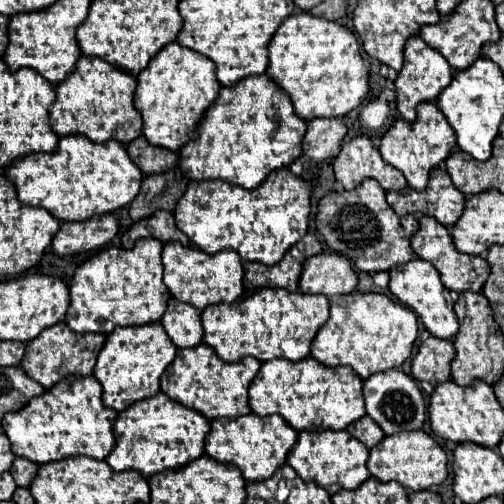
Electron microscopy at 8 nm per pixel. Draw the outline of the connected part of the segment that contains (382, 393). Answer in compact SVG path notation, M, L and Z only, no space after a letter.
M386 370L378 372L364 382L364 400L368 416L386 432L396 434L402 430L418 430L424 426L426 420L426 402L414 378L400 370Z

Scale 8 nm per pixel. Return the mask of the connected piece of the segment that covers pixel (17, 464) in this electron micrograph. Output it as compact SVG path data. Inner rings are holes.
M16 458L10 472L12 472L18 486L30 486L30 482L36 476L36 470L38 470L38 464L30 462L28 458Z

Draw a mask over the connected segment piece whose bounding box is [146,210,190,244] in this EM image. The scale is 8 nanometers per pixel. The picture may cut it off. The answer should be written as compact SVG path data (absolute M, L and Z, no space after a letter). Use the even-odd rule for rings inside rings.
M168 210L156 212L150 220L146 220L146 224L150 228L150 234L164 244L172 242L172 240L178 240L180 244L190 244L190 238L182 230L178 230L178 226L174 222L174 214Z

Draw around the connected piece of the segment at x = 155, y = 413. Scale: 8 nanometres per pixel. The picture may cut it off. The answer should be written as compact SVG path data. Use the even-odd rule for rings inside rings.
M164 392L144 398L134 406L118 414L114 424L116 446L106 458L116 472L136 470L146 478L162 470L180 470L186 462L192 462L204 454L204 440L210 432L210 420L198 410L192 410L180 402L174 402Z

